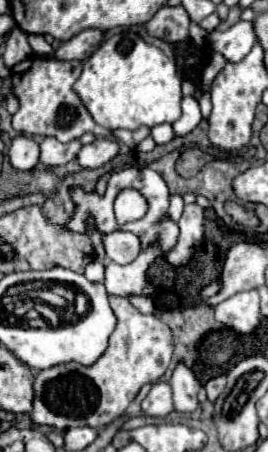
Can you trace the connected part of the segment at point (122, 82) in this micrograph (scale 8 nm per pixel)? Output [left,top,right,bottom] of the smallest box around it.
[74,31,182,129]

